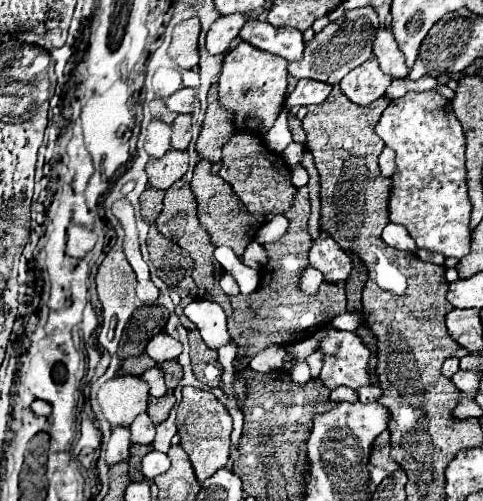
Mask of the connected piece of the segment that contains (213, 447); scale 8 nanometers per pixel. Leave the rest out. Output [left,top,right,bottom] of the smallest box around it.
[177,388,231,482]

